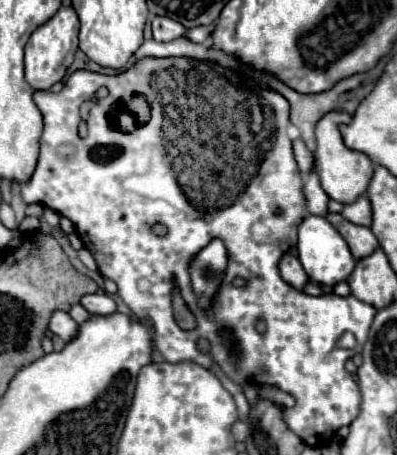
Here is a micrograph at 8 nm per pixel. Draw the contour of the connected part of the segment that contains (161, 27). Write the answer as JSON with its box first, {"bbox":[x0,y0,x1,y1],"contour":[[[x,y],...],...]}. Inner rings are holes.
{"bbox":[153,18,185,42],"contour":[[[153,18],[153,38],[157,42],[169,42],[173,38],[179,38],[185,34],[185,28],[179,22],[173,22],[171,18]]]}

